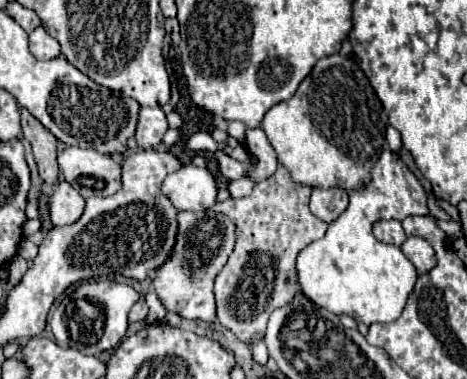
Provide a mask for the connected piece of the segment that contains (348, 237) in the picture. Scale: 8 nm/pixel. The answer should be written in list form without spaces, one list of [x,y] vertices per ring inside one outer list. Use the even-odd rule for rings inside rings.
[[[384,150],[370,170],[370,182],[362,190],[352,190],[350,192],[350,204],[348,208],[328,226],[328,232],[324,238],[308,244],[302,254],[298,256],[298,282],[302,292],[318,306],[334,312],[334,314],[348,314],[356,322],[364,322],[366,326],[374,322],[394,322],[400,312],[404,310],[404,304],[408,300],[408,294],[412,292],[418,272],[414,264],[398,252],[388,252],[384,244],[372,244],[366,242],[366,234],[372,234],[372,224],[376,220],[404,220],[406,216],[428,216],[428,206],[426,206],[426,192],[420,186],[420,182],[414,178],[414,174],[406,168],[406,164],[400,160],[398,154]]]

